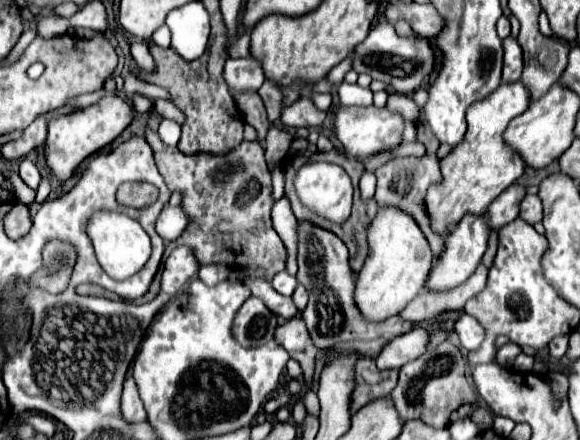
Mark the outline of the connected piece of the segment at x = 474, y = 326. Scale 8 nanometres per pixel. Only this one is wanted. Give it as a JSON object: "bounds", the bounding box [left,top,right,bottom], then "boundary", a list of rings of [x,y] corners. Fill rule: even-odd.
{"bounds":[455,312,485,350],"boundary":[[[465,312],[457,318],[455,332],[457,332],[465,350],[477,350],[485,338],[485,330],[481,330],[481,324]]]}

